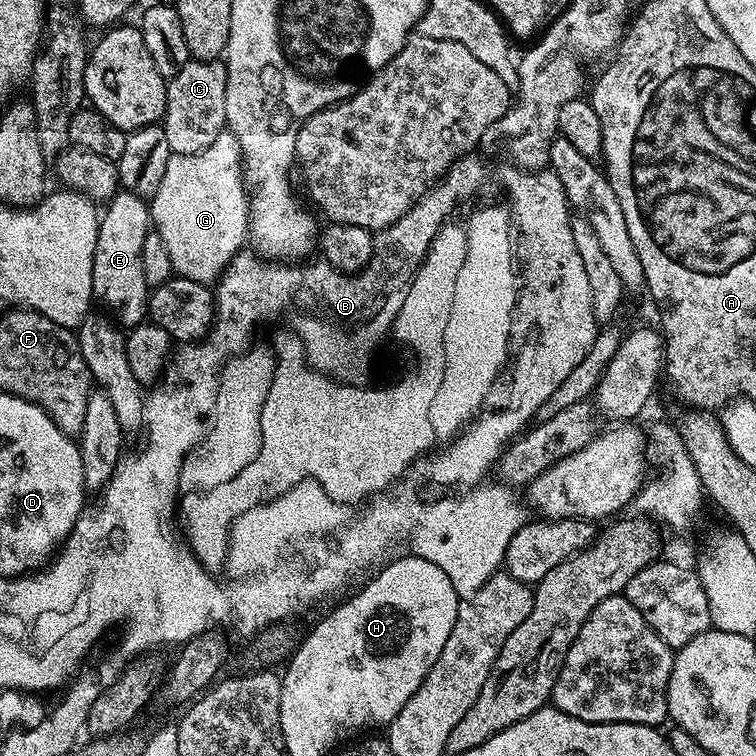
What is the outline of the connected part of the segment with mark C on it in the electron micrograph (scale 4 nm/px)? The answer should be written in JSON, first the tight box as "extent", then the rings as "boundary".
{"extent":[162,59,226,154],"boundary":[[[223,59],[193,60],[167,81],[166,110],[162,121],[173,154],[198,154],[226,130],[226,66]]]}

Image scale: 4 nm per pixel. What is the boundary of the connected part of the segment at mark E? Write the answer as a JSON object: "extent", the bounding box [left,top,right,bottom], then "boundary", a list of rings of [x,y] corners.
{"extent":[92,190,150,325],"boundary":[[[120,190],[107,201],[105,208],[108,209],[105,212],[103,209],[100,216],[98,242],[94,246],[92,294],[99,303],[101,300],[109,308],[107,311],[121,325],[143,324],[148,314],[150,289],[146,274],[142,274],[142,242],[146,242],[146,234],[150,230],[150,204],[147,199]]]}

